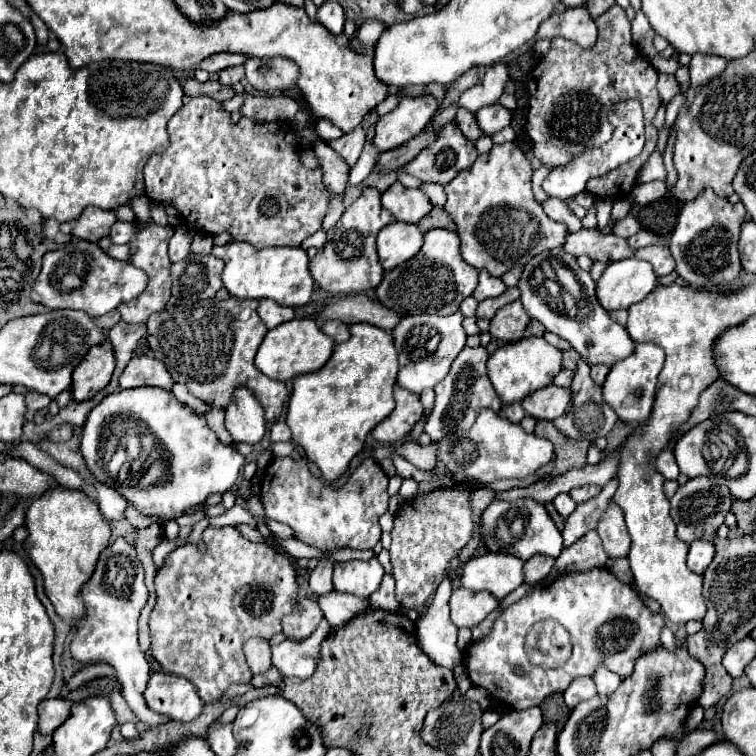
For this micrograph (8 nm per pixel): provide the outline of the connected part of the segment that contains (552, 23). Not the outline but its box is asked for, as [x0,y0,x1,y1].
[535,7,597,47]

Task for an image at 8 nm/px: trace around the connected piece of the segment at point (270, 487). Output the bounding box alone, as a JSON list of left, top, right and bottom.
[261,457,389,551]

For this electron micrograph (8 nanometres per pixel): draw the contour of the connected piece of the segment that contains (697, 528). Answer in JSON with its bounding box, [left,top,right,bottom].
[671,477,733,543]

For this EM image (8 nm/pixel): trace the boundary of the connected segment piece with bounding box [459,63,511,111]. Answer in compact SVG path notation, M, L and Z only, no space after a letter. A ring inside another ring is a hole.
M497 63L497 65L489 67L487 73L483 75L483 79L459 97L459 107L465 107L467 111L479 111L487 105L497 103L505 91L505 85L509 83L509 79L511 79L509 65Z

